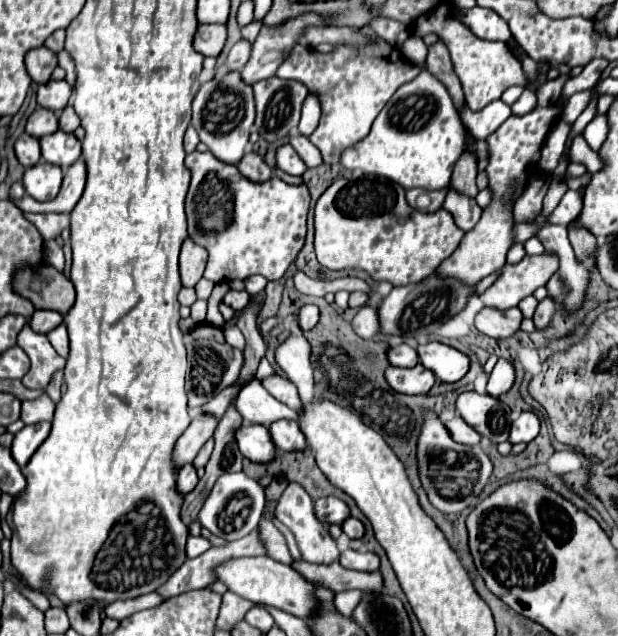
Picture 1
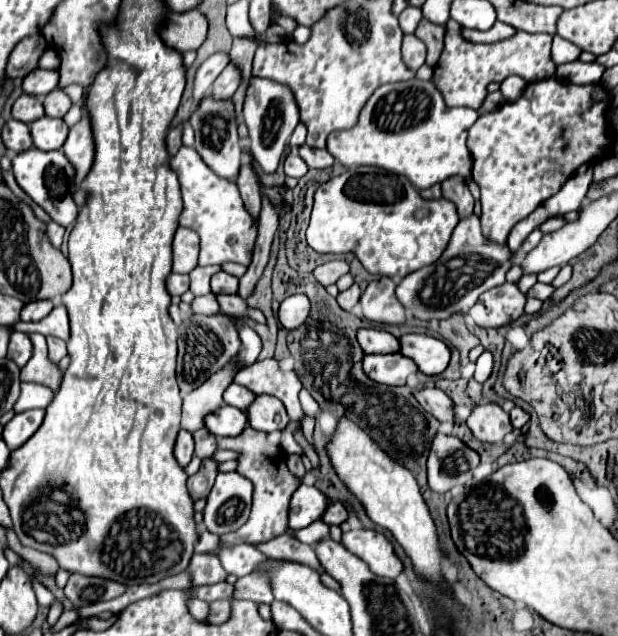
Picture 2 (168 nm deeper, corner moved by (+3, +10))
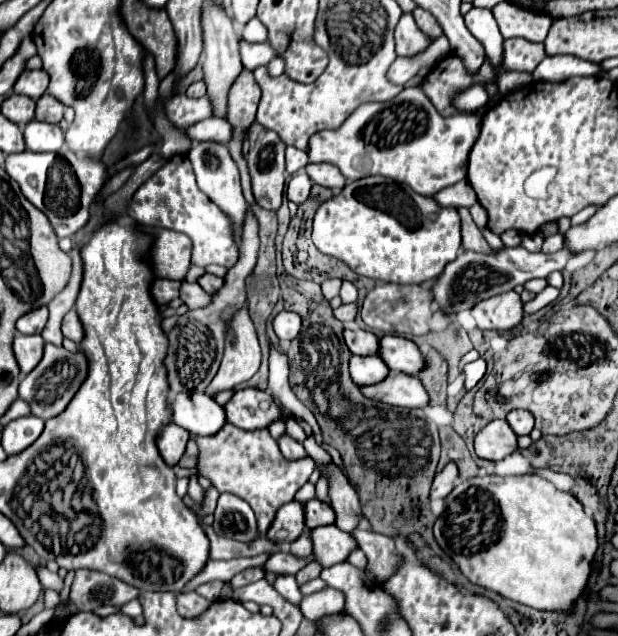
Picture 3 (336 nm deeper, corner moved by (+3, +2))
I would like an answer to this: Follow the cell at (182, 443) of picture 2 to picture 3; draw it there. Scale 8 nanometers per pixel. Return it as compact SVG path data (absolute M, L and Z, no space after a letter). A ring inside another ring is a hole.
M165 424L161 428L161 432L157 434L157 448L161 458L169 464L175 466L177 460L183 456L185 452L185 444L189 440L189 432L185 432L185 428L177 428L177 424Z

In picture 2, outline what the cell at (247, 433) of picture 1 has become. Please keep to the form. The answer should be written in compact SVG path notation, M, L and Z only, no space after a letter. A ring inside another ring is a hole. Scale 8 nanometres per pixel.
M221 406L205 418L205 426L215 436L239 436L247 428L247 414L233 406Z

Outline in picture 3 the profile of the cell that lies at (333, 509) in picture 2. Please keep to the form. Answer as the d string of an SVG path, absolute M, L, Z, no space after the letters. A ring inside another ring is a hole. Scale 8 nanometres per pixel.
M315 498L309 500L309 502L305 502L303 510L305 510L305 526L311 528L311 530L335 522L333 508L329 504L325 504L325 502L315 500Z

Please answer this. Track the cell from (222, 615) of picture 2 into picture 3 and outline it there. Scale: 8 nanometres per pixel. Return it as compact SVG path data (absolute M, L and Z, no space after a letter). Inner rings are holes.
M179 592L177 598L175 598L175 604L177 604L177 612L181 616L197 616L201 614L205 608L209 608L209 600L205 600L203 596L197 596L197 592Z

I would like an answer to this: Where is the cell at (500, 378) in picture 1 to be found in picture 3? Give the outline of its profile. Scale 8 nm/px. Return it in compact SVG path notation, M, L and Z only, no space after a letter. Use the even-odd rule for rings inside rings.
M479 358L479 360L471 362L471 364L465 364L465 366L463 366L463 374L465 374L465 388L467 388L467 390L471 390L471 388L473 388L473 386L483 378L485 370L487 370L487 366L485 366L485 360L483 360L483 358Z

